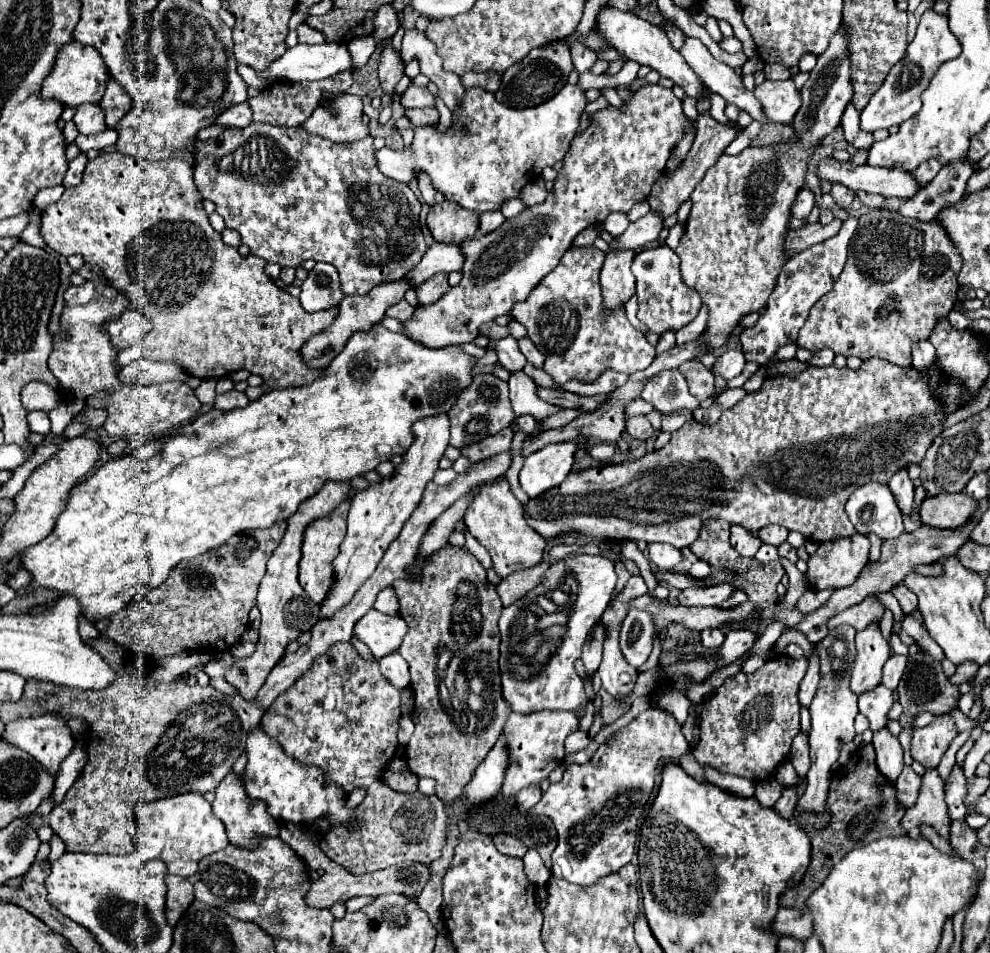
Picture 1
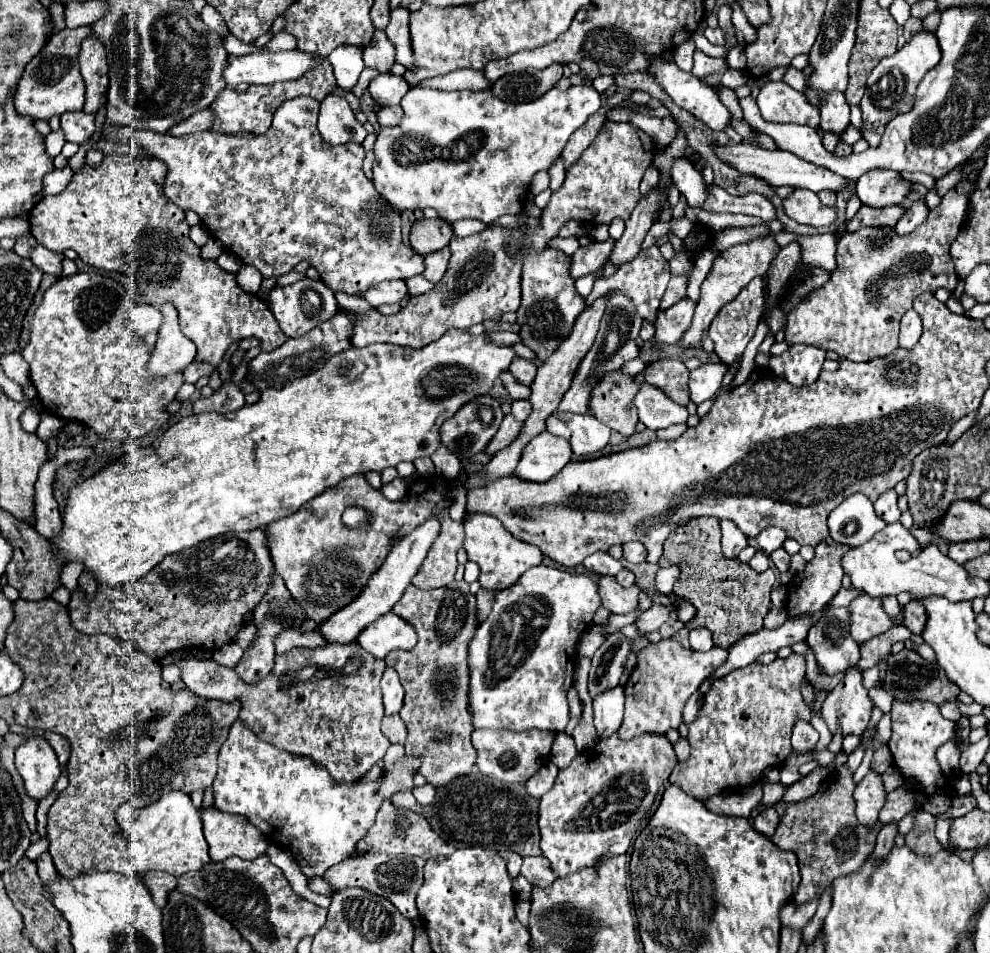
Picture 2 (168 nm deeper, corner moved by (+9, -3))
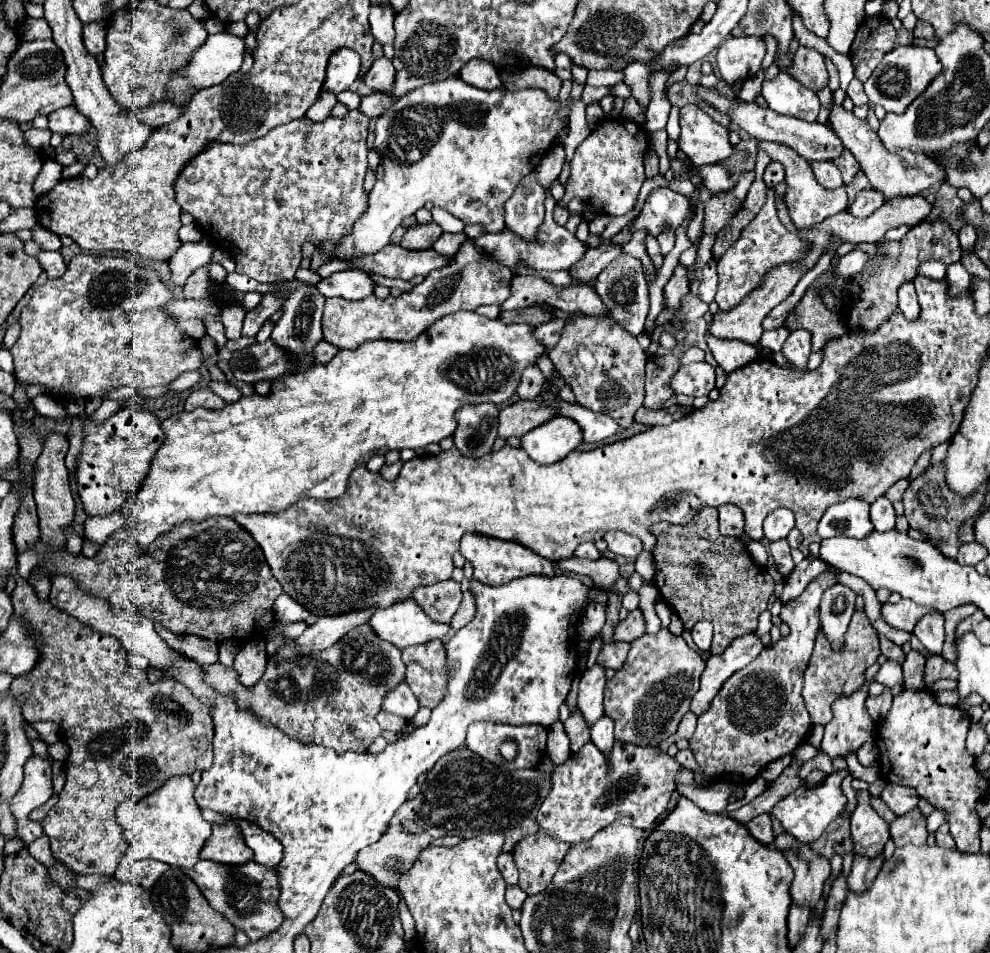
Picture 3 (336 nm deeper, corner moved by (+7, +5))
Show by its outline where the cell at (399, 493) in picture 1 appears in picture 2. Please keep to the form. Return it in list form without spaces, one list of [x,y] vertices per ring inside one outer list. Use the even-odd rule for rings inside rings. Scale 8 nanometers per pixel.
[[[346,508],[344,510],[344,516],[342,516],[342,522],[346,524],[346,526],[360,526],[360,524],[364,524],[366,522],[366,512],[362,512],[362,508]]]

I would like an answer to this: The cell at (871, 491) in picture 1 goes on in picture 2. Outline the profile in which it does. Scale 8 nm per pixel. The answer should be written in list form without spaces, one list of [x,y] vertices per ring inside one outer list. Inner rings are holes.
[[[852,494],[838,508],[834,508],[828,516],[830,538],[838,540],[838,544],[844,544],[850,548],[868,542],[882,528],[886,528],[886,524],[882,524],[882,520],[878,520],[872,502],[864,494]],[[848,522],[856,524],[856,530],[850,536],[844,534],[844,528]]]

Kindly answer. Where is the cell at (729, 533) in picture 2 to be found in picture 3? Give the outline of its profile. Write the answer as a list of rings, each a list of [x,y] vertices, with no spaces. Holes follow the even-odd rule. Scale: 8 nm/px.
[[[728,504],[728,506],[720,506],[720,532],[724,536],[732,536],[732,538],[742,538],[744,534],[744,514],[740,512],[740,508]]]

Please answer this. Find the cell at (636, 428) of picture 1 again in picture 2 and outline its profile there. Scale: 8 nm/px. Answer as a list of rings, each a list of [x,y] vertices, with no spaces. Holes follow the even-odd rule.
[[[614,370],[592,388],[590,392],[590,414],[622,436],[632,436],[638,422],[638,410],[634,406],[634,396],[638,394],[640,384],[636,376]]]

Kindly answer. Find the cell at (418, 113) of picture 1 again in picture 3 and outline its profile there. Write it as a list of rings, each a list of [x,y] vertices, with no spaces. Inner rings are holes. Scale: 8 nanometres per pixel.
[[[370,94],[362,98],[360,112],[364,112],[370,118],[380,118],[384,112],[390,110],[390,106],[396,102],[396,96],[392,94]]]

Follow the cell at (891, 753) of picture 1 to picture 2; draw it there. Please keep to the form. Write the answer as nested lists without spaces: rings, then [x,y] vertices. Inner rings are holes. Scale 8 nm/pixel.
[[[868,772],[868,776],[856,786],[854,800],[858,822],[866,828],[872,828],[878,822],[878,814],[886,802],[882,776],[876,772]]]

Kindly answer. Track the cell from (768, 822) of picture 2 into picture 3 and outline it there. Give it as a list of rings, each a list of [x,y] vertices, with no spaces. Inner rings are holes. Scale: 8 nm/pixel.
[[[760,814],[754,820],[750,820],[746,824],[746,828],[750,830],[750,834],[756,840],[762,840],[762,844],[772,844],[774,842],[774,832],[772,832],[772,816],[768,814]]]

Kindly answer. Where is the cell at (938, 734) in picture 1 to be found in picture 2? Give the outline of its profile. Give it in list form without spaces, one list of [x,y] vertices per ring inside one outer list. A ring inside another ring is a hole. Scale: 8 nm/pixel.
[[[896,700],[892,704],[892,738],[888,742],[890,752],[892,752],[892,760],[898,768],[898,772],[906,778],[914,782],[914,790],[922,792],[924,796],[934,796],[934,794],[952,794],[956,790],[954,786],[954,778],[952,780],[948,776],[944,776],[942,768],[938,766],[936,760],[936,750],[952,740],[956,736],[956,724],[952,720],[946,720],[936,704],[930,702],[920,702],[920,700],[912,700],[912,702],[902,702]]]

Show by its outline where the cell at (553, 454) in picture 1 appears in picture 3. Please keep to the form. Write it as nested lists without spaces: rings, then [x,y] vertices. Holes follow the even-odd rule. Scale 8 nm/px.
[[[554,416],[520,438],[522,450],[538,464],[554,464],[582,442],[580,426],[564,416]]]

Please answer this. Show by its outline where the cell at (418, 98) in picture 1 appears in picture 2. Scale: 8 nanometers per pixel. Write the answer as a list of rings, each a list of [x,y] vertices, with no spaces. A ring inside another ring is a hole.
[[[388,72],[376,76],[368,86],[368,92],[378,106],[398,106],[408,90],[410,86],[402,76],[394,76]]]

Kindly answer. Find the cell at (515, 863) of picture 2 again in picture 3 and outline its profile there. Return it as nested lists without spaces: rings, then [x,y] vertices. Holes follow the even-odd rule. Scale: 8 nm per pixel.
[[[502,852],[498,856],[498,868],[506,880],[506,884],[516,884],[518,882],[518,868],[514,864],[514,856],[512,852]]]

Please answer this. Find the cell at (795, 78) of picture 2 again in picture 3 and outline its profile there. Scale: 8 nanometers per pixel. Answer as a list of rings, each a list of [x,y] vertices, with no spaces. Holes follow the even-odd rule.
[[[808,48],[796,50],[796,54],[792,58],[792,66],[786,70],[786,74],[790,74],[794,80],[802,82],[812,92],[820,92],[828,86],[828,70],[824,66],[822,54],[808,50]]]

